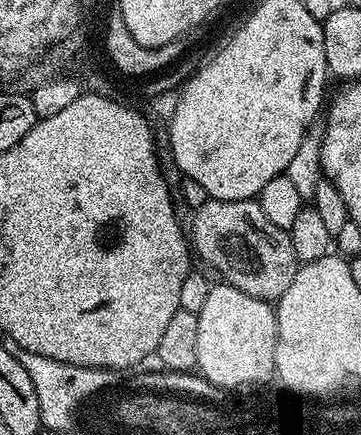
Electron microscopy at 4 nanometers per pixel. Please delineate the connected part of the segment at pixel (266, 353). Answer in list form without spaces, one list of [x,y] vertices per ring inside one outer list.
[[[213,285],[198,315],[199,374],[216,389],[271,380],[276,370],[276,340],[276,312],[269,300],[250,297],[237,287]]]

